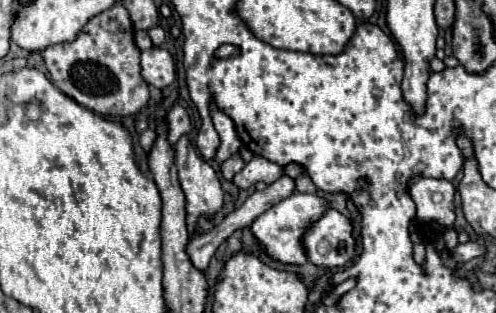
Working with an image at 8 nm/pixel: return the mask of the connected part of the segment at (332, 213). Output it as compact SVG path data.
M327 210L319 220L309 224L301 244L311 264L323 268L341 268L353 258L355 252L351 222L337 210Z

